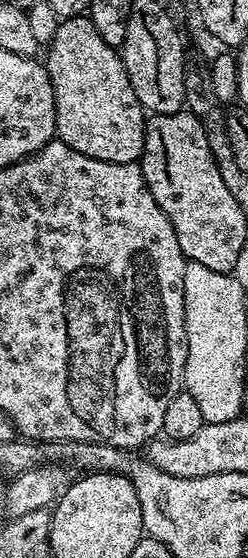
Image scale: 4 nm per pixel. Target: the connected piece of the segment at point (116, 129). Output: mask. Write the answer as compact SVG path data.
M77 16L61 21L54 40L46 47L47 53L56 105L56 138L94 160L136 162L144 153L146 111L130 88L130 76L126 76L117 47L98 36L91 18Z

